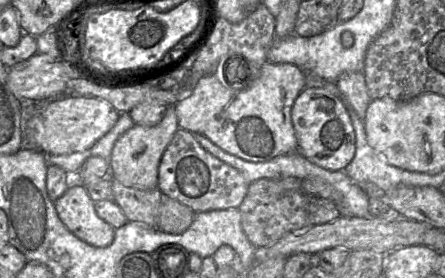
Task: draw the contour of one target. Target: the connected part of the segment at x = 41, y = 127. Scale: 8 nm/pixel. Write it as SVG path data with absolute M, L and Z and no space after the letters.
M69 96L55 98L30 120L34 145L47 156L87 150L114 127L120 114L102 98Z

